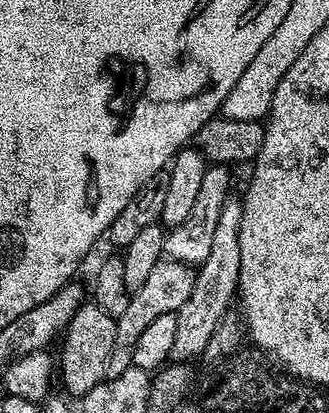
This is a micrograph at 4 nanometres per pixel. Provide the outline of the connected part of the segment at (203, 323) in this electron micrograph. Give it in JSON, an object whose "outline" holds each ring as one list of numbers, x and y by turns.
{"outline":[[231,199,223,207,223,215,219,215,219,224,215,227,215,236,211,242,211,252,207,255,207,259,196,270,197,278,195,279,195,287,191,291,191,295,187,299,187,303,183,303,183,307,177,310,177,326,175,327,175,344,171,346,171,355,169,361,173,363,189,363,194,359,200,358,205,352,207,343,211,340,211,335,215,329,219,327,220,321,230,312,232,303,235,301,237,292,237,280,239,279,239,223,241,222,241,201]]}

